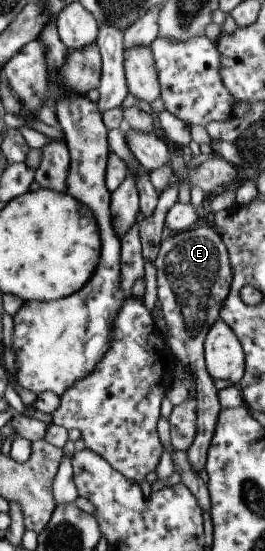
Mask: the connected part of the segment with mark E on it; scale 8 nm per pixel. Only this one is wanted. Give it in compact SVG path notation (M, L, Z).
M209 227L186 230L167 237L153 261L157 281L157 300L161 309L167 336L164 337L166 350L171 350L174 358L190 375L195 383L196 432L186 456L192 470L198 474L204 467L206 451L214 432L218 411L217 390L214 381L207 374L203 343L207 331L218 320L218 314L231 283L228 255L219 234Z

